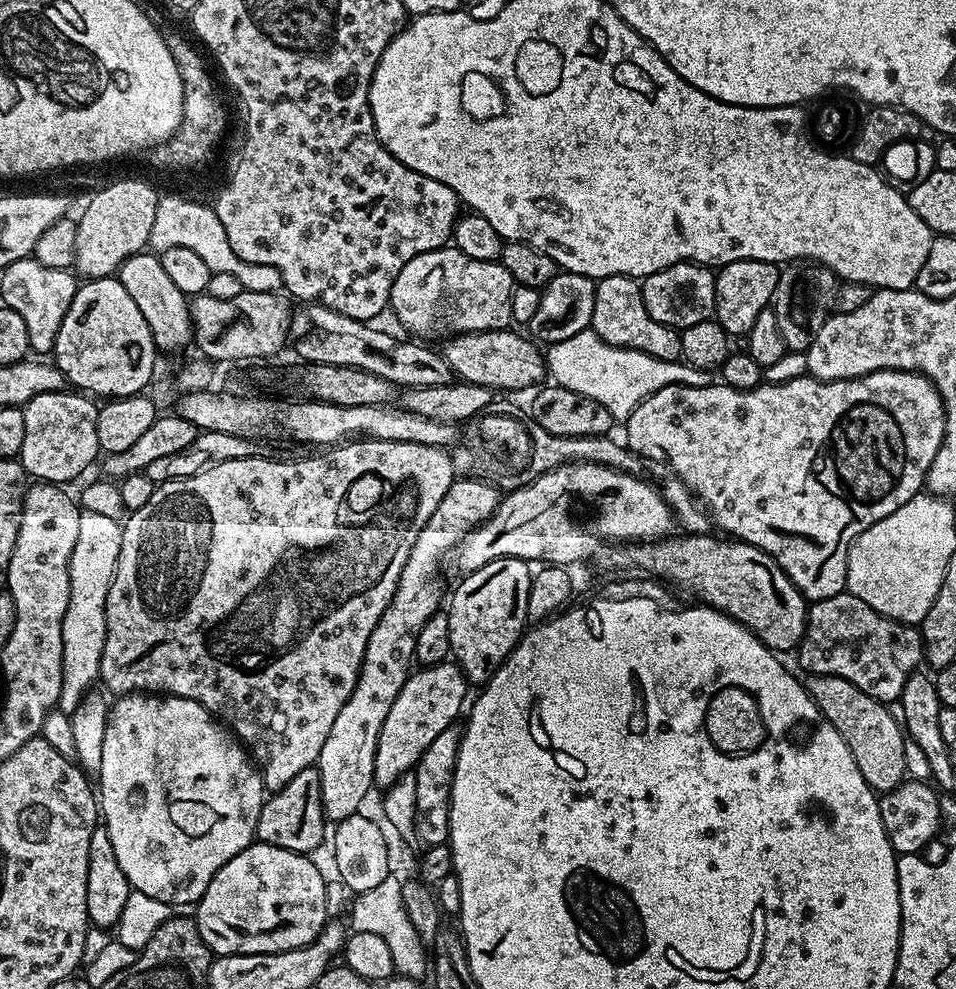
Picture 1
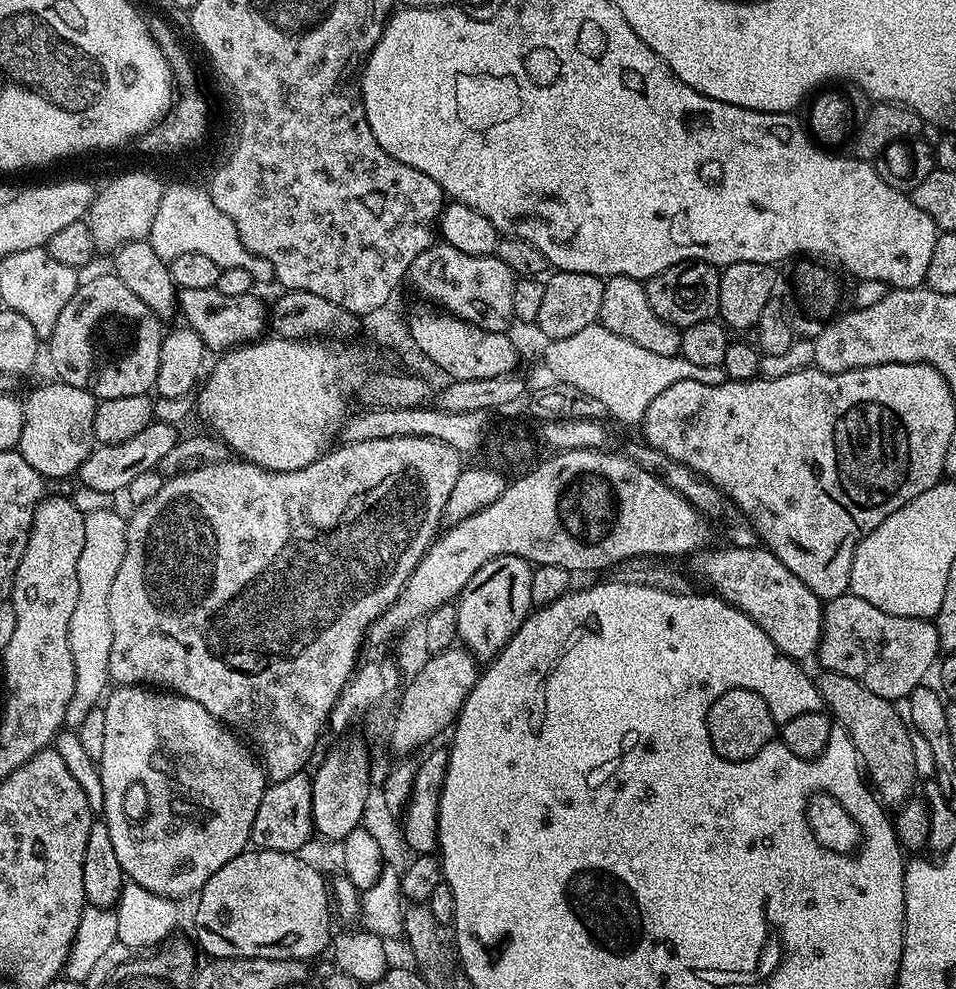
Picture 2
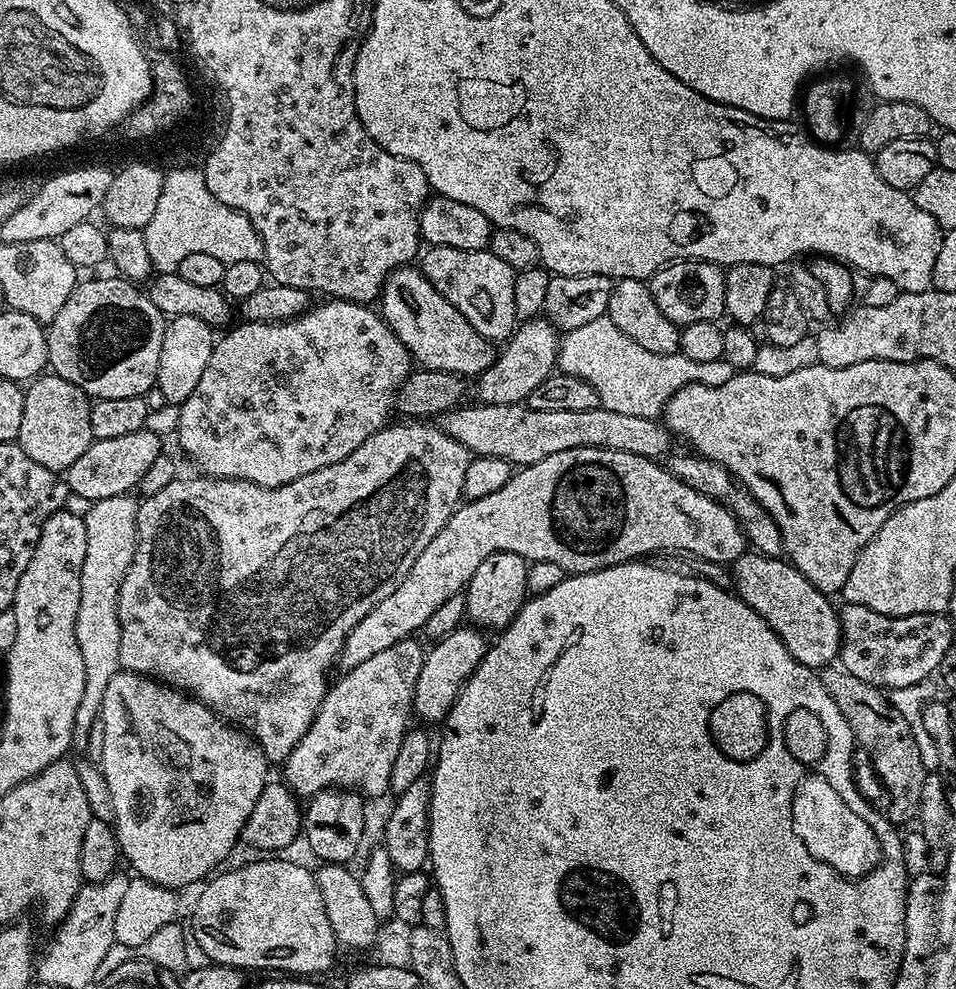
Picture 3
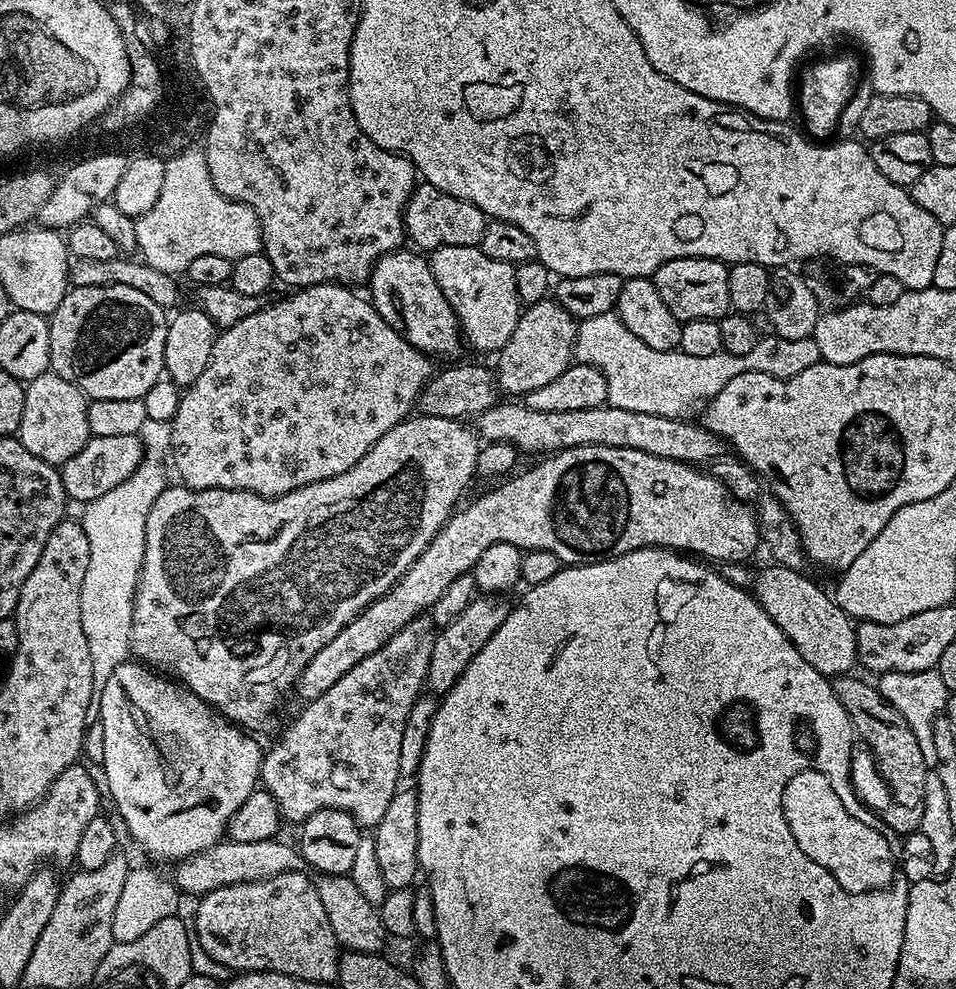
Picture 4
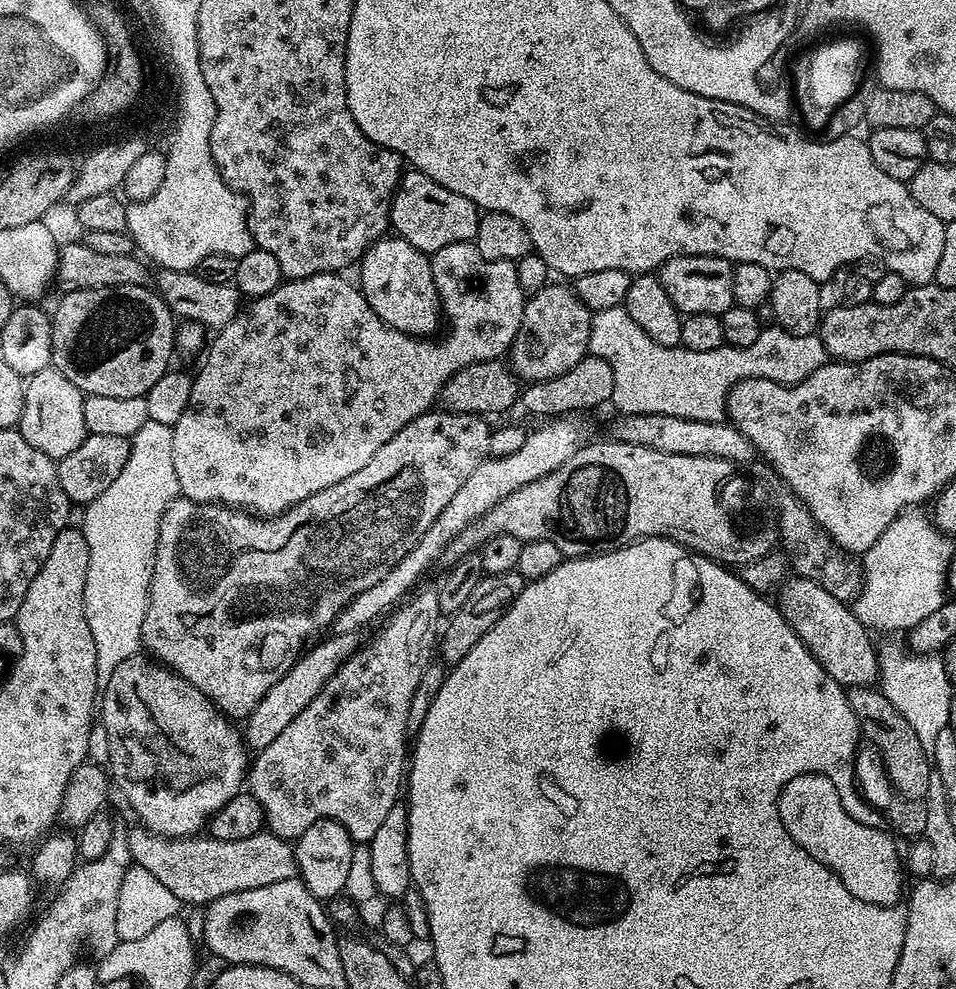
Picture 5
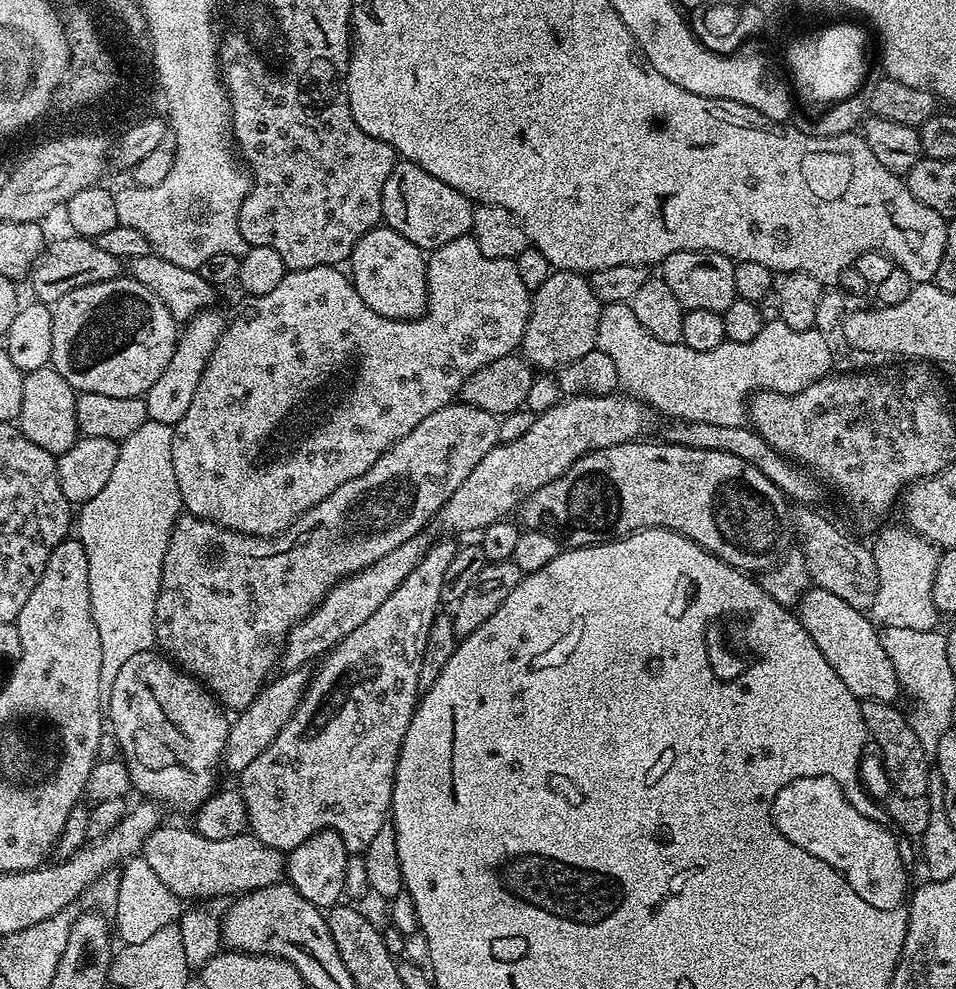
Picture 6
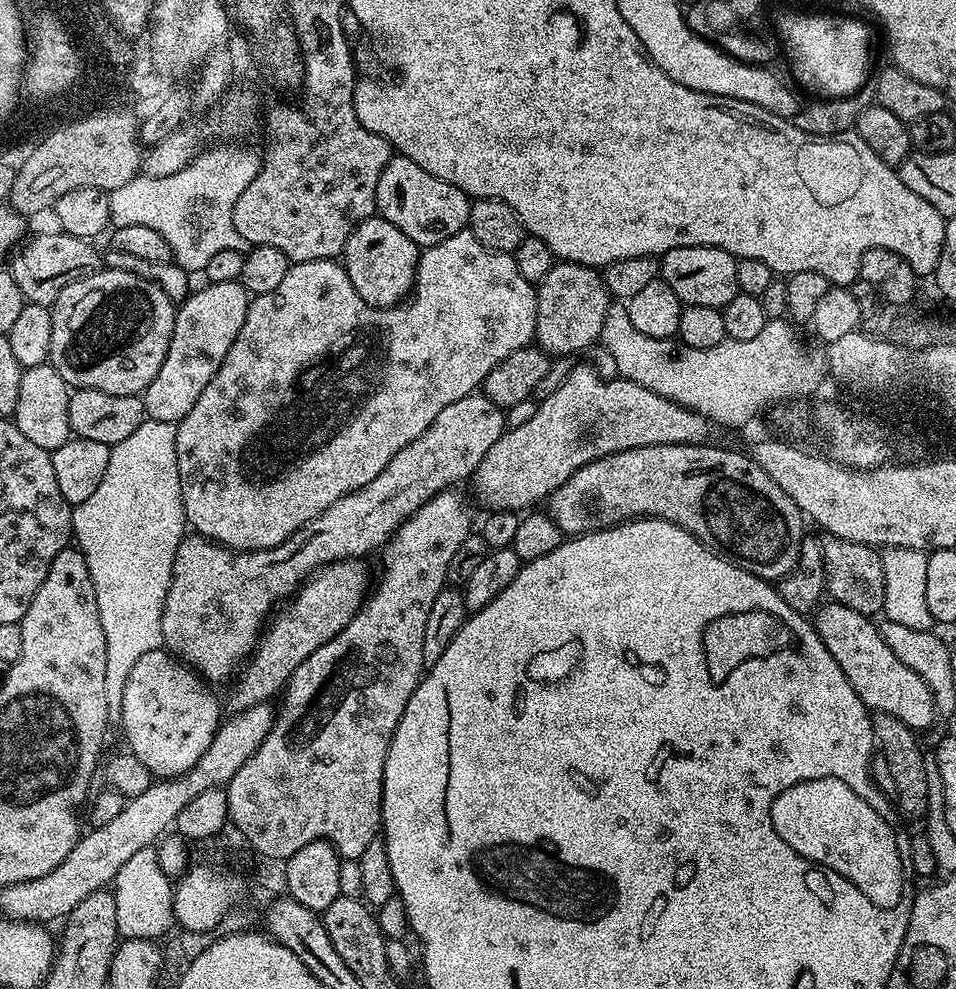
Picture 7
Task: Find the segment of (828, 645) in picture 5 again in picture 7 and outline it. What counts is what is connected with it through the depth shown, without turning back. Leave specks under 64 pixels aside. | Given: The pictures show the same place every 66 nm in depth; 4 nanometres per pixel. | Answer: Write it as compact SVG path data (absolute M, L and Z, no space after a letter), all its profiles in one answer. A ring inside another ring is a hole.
M828 602L815 613L814 623L822 642L826 642L826 650L830 650L834 662L842 666L846 682L854 686L854 694L858 694L873 713L890 714L914 730L928 728L938 719L936 702L926 682L895 656L869 617L850 610L845 604Z

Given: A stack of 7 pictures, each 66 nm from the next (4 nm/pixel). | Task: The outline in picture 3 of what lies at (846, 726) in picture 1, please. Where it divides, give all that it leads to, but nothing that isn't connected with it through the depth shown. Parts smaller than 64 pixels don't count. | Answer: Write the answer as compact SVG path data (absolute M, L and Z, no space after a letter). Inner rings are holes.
M829 666L819 669L818 675L826 686L826 694L834 698L834 706L846 718L852 731L853 741L864 747L876 776L882 787L888 791L888 808L886 815L893 825L901 826L907 820L915 821L921 801L922 784L929 772L922 766L918 743L912 728L906 718L891 704L889 697L883 691L866 682L862 678L854 678L847 670L839 666Z

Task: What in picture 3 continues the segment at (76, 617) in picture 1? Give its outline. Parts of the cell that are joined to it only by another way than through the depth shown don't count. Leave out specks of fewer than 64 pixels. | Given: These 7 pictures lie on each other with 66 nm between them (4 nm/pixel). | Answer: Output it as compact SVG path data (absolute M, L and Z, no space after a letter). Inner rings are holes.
M126 495L95 501L90 514L83 517L86 522L86 562L82 562L82 598L78 602L76 637L78 650L82 650L82 662L86 665L86 690L82 690L82 702L78 702L78 714L74 714L72 748L76 750L87 749L90 726L94 726L100 715L102 694L106 694L110 678L121 671L118 590L134 558L138 504L132 499L131 495Z

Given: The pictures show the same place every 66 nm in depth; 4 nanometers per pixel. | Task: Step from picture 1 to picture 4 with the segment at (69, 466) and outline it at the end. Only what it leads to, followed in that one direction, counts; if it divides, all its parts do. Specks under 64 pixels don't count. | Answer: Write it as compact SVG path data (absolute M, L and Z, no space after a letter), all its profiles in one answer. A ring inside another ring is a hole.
M49 370L27 381L24 393L26 406L22 406L22 426L18 433L22 446L26 446L34 458L42 458L47 464L59 466L74 458L92 436L90 422L86 422L89 399L84 391Z

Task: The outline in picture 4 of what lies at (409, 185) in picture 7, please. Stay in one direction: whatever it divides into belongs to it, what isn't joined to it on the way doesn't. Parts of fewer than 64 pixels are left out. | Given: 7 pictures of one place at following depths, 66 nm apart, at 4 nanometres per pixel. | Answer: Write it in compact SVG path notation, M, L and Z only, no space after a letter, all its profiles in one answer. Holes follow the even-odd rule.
M423 182L417 183L413 188L410 198L404 207L404 230L409 241L413 240L415 247L420 250L435 250L442 246L470 246L477 247L484 233L484 225L486 217L482 210L478 210L478 206L474 206L470 202L466 202L462 198L454 198L450 194L446 194L442 190L438 190L434 186Z

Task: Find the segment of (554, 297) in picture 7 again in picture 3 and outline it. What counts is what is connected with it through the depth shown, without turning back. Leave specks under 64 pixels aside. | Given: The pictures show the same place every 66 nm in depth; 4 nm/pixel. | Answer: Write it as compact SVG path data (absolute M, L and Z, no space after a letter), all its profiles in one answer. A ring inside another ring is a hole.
M547 318L523 321L499 349L494 363L481 376L475 377L475 399L482 404L525 403L535 388L542 386L542 382L557 371L560 338L561 333Z

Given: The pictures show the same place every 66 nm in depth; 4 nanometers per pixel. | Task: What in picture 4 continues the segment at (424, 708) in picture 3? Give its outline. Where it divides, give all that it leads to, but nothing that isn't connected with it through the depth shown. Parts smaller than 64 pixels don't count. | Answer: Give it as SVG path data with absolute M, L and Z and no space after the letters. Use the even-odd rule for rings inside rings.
M480 594L470 602L470 606L466 606L466 610L462 610L462 614L458 614L458 618L454 618L454 622L437 631L426 681L427 687L433 693L443 694L452 689L454 682L458 682L462 670L470 666L474 654L478 654L478 650L482 650L482 646L490 642L494 630L502 626L502 622L508 616L509 607L509 601L504 601L499 595Z

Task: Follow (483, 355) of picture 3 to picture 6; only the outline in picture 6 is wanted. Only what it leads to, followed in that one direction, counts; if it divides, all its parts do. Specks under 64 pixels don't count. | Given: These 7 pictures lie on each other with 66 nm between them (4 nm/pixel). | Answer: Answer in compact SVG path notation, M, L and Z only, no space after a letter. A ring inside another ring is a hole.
M387 226L371 228L354 246L350 279L363 302L388 320L417 320L428 308L428 261L425 249L414 246Z

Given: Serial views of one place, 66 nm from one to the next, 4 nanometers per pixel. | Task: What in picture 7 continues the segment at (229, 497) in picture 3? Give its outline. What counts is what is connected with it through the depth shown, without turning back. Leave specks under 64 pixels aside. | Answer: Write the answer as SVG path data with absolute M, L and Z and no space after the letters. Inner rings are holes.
M473 394L458 398L458 402L446 406L446 410L442 410L442 414L438 414L438 418L434 418L434 422L430 422L428 429L418 438L414 438L410 446L398 450L398 454L390 458L386 470L382 470L378 478L338 498L334 506L318 514L318 518L314 518L309 524L301 526L293 536L286 538L286 542L257 552L235 552L233 548L224 548L205 536L185 535L178 546L178 554L174 554L170 590L166 594L162 610L163 647L177 660L195 669L205 681L226 679L255 653L266 621L273 615L277 605L287 601L317 568L333 564L336 560L364 558L367 557L367 552L375 553L383 549L393 534L400 529L402 522L412 517L423 504L430 502L430 498L445 492L447 488L459 485L459 480L464 480L467 476L469 479L482 462L482 458L486 458L490 446L498 442L504 431L505 409L490 402L488 396Z

